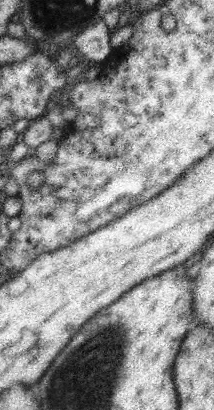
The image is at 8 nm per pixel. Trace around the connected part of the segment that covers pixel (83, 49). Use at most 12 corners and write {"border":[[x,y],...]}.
{"border":[[103,20],[75,34],[69,45],[83,63],[102,65],[112,52]]}

